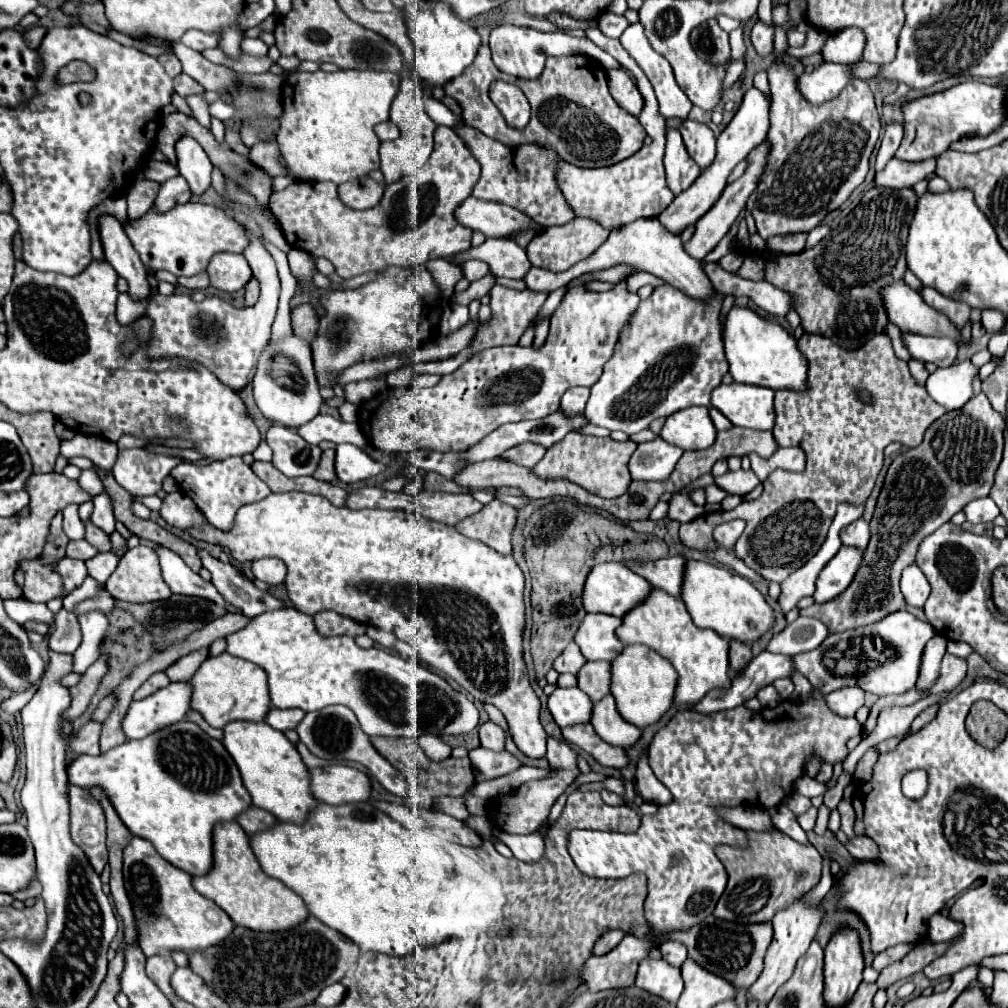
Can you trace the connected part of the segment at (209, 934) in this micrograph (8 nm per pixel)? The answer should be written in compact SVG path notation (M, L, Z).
M134 837L124 849L124 885L134 909L138 943L146 957L160 951L186 951L208 949L224 941L234 931L234 921L210 899L202 897L192 887L192 877L162 859L150 841Z

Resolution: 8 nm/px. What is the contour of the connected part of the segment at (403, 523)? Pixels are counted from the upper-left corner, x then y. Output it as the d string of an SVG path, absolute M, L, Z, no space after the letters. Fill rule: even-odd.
M290 491L290 493L270 493L266 499L258 501L258 503L250 503L240 507L238 515L236 515L236 525L230 531L220 531L214 527L206 527L202 531L190 531L196 539L202 541L210 541L216 545L222 545L226 549L230 549L230 555L244 563L244 561L256 561L256 559L264 559L264 557L278 557L286 563L288 567L288 575L286 575L286 589L288 589L288 597L294 603L296 609L300 609L302 613L308 615L316 615L318 611L324 609L332 609L336 613L342 613L346 617L352 617L364 625L374 625L380 629L386 629L390 633L394 633L398 639L410 643L412 647L416 647L420 659L442 671L444 675L452 677L460 687L464 687L476 701L482 703L492 703L496 705L502 715L508 721L510 727L510 735L516 743L516 747L528 755L528 757L544 757L546 755L546 731L540 723L540 699L534 693L532 685L530 685L530 677L528 677L528 667L524 661L524 653L522 653L522 635L524 635L524 627L526 627L526 617L524 617L524 573L518 567L518 563L514 561L512 555L500 555L496 549L488 547L486 543L478 541L478 539L468 539L462 533L458 533L454 527L432 521L432 519L424 519L424 517L416 517L414 513L408 511L380 511L380 509L358 509L352 511L348 507L334 507L326 497L318 497L318 495L308 495L308 493L298 493L298 491Z

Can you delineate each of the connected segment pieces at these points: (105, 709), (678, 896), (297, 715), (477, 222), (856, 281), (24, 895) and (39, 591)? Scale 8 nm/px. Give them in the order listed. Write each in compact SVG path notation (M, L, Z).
M108 695L108 697L98 705L96 713L92 715L92 721L104 721L104 719L112 713L112 709L114 709L114 701L116 701L116 697L114 697L114 695Z
M812 693L812 699L802 705L784 703L784 707L764 709L760 713L752 713L746 707L716 711L710 715L680 711L672 721L656 733L652 739L648 759L654 775L670 789L674 795L670 804L661 805L658 813L642 815L642 825L634 833L620 831L592 831L580 829L572 831L568 839L568 853L580 873L588 877L628 877L632 873L644 873L648 877L648 897L644 903L644 915L652 929L646 941L634 941L634 935L628 933L610 953L596 957L592 955L584 965L584 985L590 991L604 989L622 989L634 985L636 971L642 959L650 955L654 947L660 947L660 939L668 937L674 931L688 931L690 927L702 923L708 915L712 915L716 901L720 899L726 887L726 871L724 865L714 855L714 847L720 843L744 847L744 829L738 829L726 821L722 821L714 805L764 805L776 807L782 799L792 793L794 781L802 775L804 765L810 755L820 755L824 763L838 763L848 755L846 741L854 735L862 733L862 725L856 719L846 719L832 713L826 707L826 701L820 693Z
M270 709L266 723L280 729L280 731L288 731L298 727L298 721L302 721L306 713L302 709Z
M468 197L468 201L460 205L460 209L456 211L456 219L462 225L468 225L470 229L484 233L486 237L504 239L520 231L532 229L538 235L546 229L538 225L534 219L530 219L526 213L520 213L518 209L492 201L476 201L474 197Z
M872 187L862 197L862 203L858 203L846 217L842 217L838 225L832 227L830 233L812 249L804 249L796 255L762 255L766 263L766 281L792 297L792 307L800 315L806 333L826 335L846 351L860 349L868 339L884 333L888 313L884 309L880 291L892 281L902 279L908 269L904 257L904 241L916 213L916 203L918 195L912 189Z
M34 881L28 889L24 889L24 891L20 891L20 893L14 893L12 897L18 899L18 901L26 901L26 899L30 899L30 897L38 897L40 891L42 891L42 885L40 885L38 881Z
M42 557L20 561L20 569L24 571L24 597L30 601L50 601L56 597L62 597L64 593L64 581L62 575L56 571L58 561L44 563Z

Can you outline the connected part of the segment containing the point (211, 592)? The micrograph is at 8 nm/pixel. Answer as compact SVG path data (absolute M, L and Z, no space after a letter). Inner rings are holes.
M156 545L154 551L158 555L158 563L160 563L160 569L162 569L162 577L164 577L166 585L170 587L172 593L204 597L204 599L210 599L210 601L226 607L228 611L234 611L234 609L230 609L230 605L224 603L224 599L220 597L220 593L216 591L216 587L212 583L204 581L198 573L194 573L182 561L182 557L178 557L174 551L170 551L164 545Z

